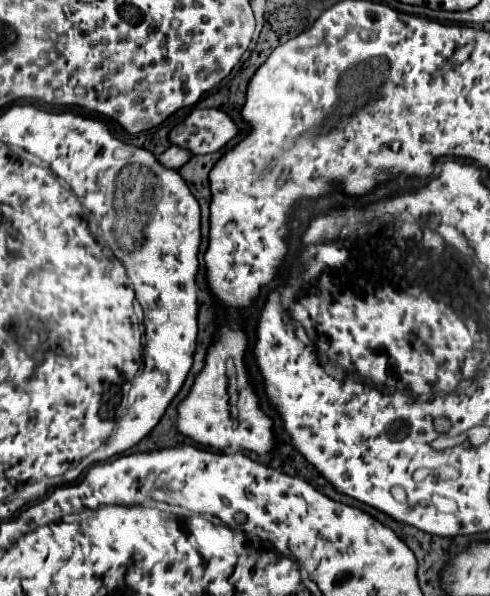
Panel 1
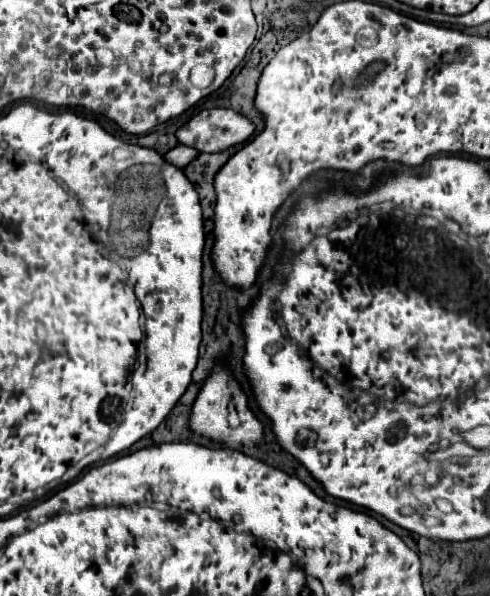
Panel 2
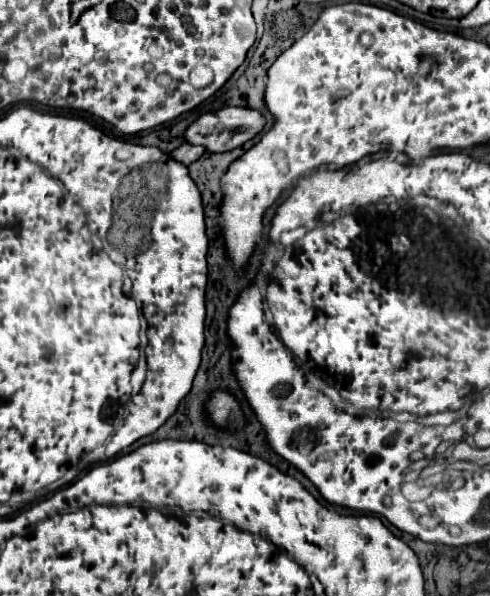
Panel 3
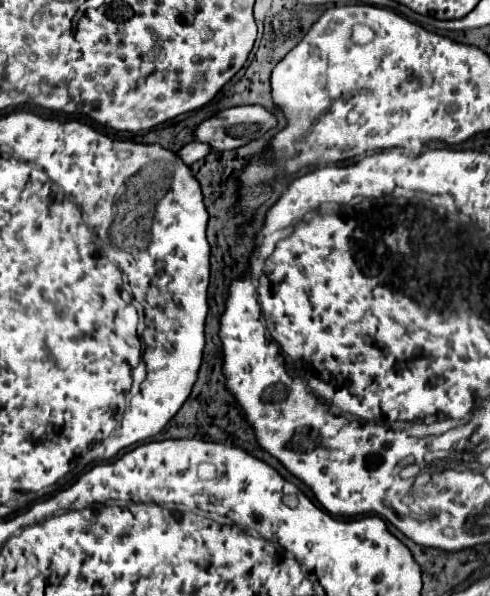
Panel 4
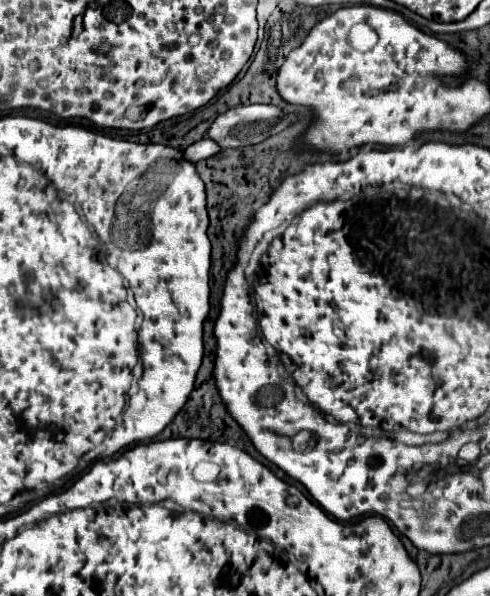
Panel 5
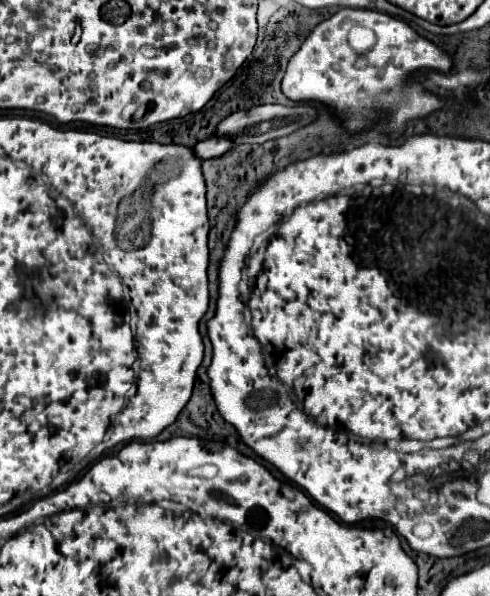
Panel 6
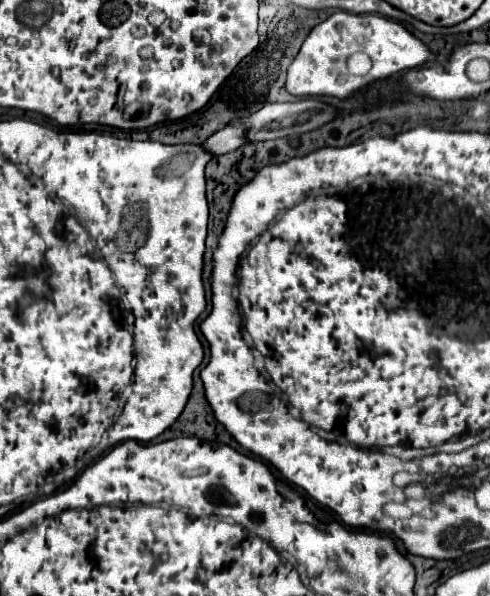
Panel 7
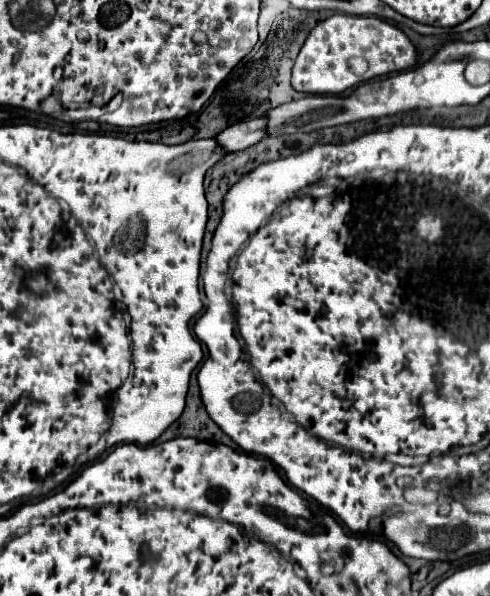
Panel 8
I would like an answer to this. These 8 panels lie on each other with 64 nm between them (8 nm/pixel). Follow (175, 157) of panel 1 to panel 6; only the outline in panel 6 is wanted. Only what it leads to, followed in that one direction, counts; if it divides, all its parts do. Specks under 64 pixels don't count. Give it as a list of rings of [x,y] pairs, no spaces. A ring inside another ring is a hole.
[[[210,136],[210,138],[202,140],[202,142],[198,142],[198,144],[194,146],[194,152],[196,152],[196,156],[200,156],[202,160],[206,160],[206,158],[216,158],[216,156],[226,154],[232,146],[234,146],[234,144],[232,144],[230,136]]]

